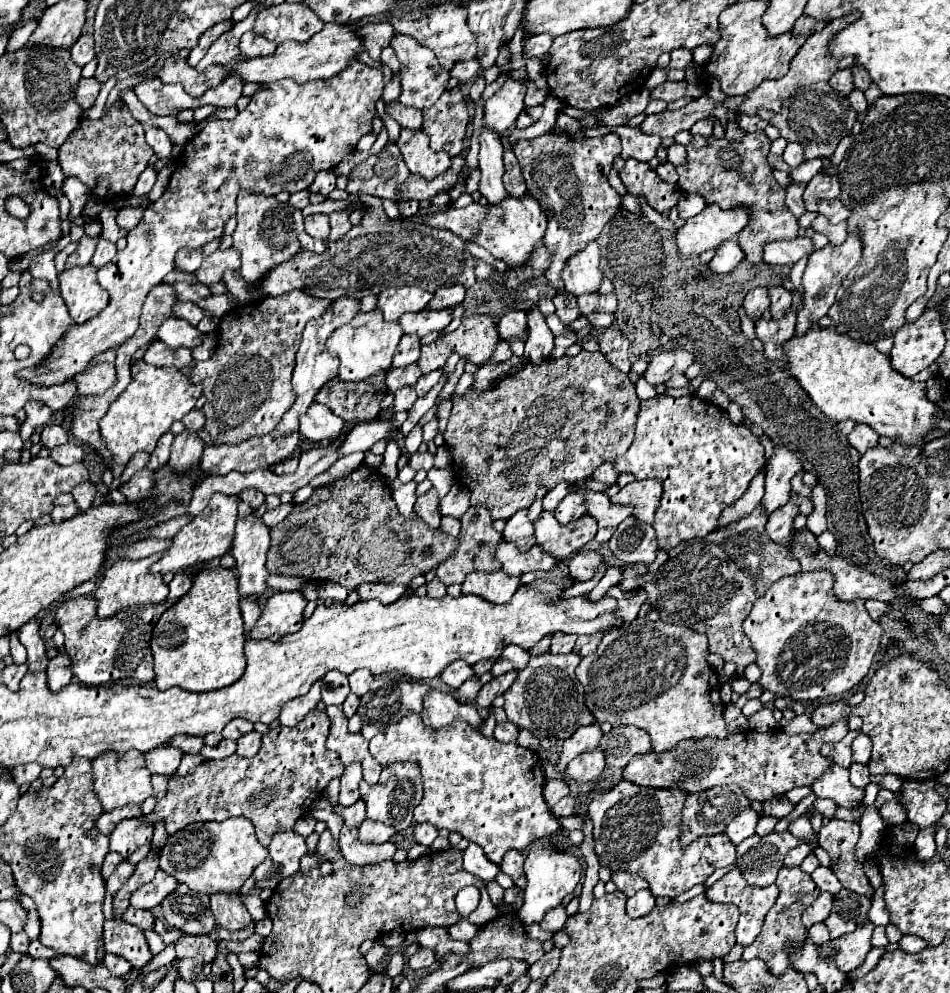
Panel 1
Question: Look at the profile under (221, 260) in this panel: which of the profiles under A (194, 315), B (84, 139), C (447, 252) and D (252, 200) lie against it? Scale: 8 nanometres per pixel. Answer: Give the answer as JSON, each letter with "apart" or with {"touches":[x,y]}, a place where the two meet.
{"A":"apart","B":"apart","C":{"touches":[229,269]},"D":{"touches":[239,257]}}

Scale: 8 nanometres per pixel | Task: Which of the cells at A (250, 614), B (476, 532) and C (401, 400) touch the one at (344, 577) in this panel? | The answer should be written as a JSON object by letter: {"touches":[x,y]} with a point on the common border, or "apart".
{"A":"apart","B":{"touches":[450,554]},"C":"apart"}

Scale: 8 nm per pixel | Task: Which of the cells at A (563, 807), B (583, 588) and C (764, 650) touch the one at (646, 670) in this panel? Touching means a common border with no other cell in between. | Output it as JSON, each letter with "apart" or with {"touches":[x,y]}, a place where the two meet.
{"A":"apart","B":"apart","C":"apart"}

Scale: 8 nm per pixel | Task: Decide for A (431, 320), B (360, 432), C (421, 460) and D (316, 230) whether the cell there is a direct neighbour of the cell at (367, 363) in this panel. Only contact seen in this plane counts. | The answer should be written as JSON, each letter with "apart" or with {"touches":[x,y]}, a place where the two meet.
{"A":{"touches":[400,326]},"B":"apart","C":"apart","D":"apart"}

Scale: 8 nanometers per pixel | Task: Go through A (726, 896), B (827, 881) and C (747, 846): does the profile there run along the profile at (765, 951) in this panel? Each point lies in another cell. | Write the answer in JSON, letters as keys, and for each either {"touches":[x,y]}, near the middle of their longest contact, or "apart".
{"A":{"touches":[765,915]},"B":{"touches":[815,882]},"C":{"touches":[777,874]}}

